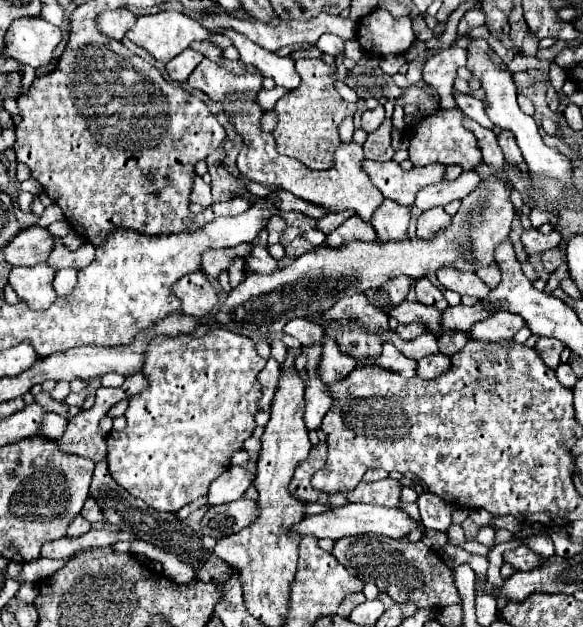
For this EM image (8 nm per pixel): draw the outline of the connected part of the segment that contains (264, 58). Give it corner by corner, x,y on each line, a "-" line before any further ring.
231,28
223,30
221,34
227,36
233,42
233,46
239,50
241,62
257,66
257,70
263,76
273,78
277,86
283,86
283,88
289,88
289,90
299,86
301,78
299,78
299,74
295,70
295,64
289,56
277,56
275,52
269,52
269,50
257,46
247,36
243,36
243,34
239,34

